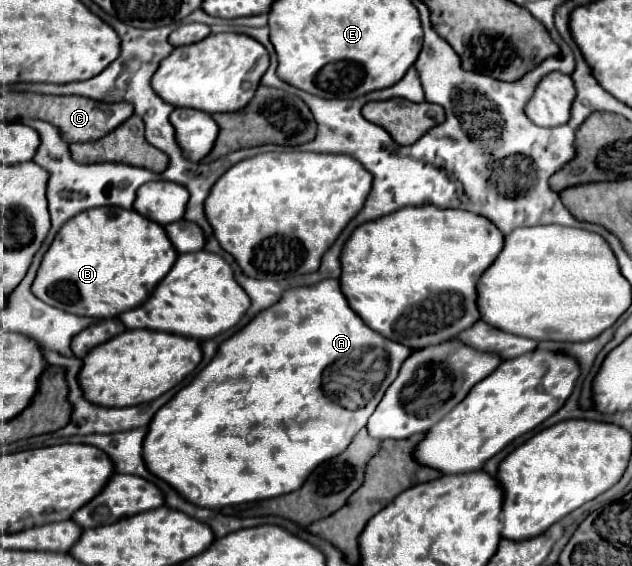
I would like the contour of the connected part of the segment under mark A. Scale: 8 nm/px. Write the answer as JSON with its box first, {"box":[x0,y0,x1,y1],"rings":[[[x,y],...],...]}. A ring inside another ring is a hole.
{"box":[143,278,411,508],"rings":[[[335,278],[321,280],[313,286],[297,286],[289,288],[283,292],[281,300],[265,310],[261,310],[245,328],[235,332],[231,338],[227,338],[215,358],[193,378],[191,384],[181,388],[177,396],[167,402],[157,414],[155,420],[149,424],[149,432],[143,442],[143,458],[147,468],[163,478],[167,484],[171,484],[183,498],[197,506],[209,506],[209,508],[223,508],[231,504],[243,504],[243,502],[255,502],[255,500],[265,500],[265,498],[275,498],[281,494],[289,494],[307,480],[307,476],[325,460],[331,460],[339,456],[353,440],[353,436],[367,424],[369,416],[381,402],[387,386],[397,378],[401,364],[405,358],[411,354],[411,348],[397,344],[375,330],[371,330],[351,308],[347,298],[341,292],[341,284]]]}

